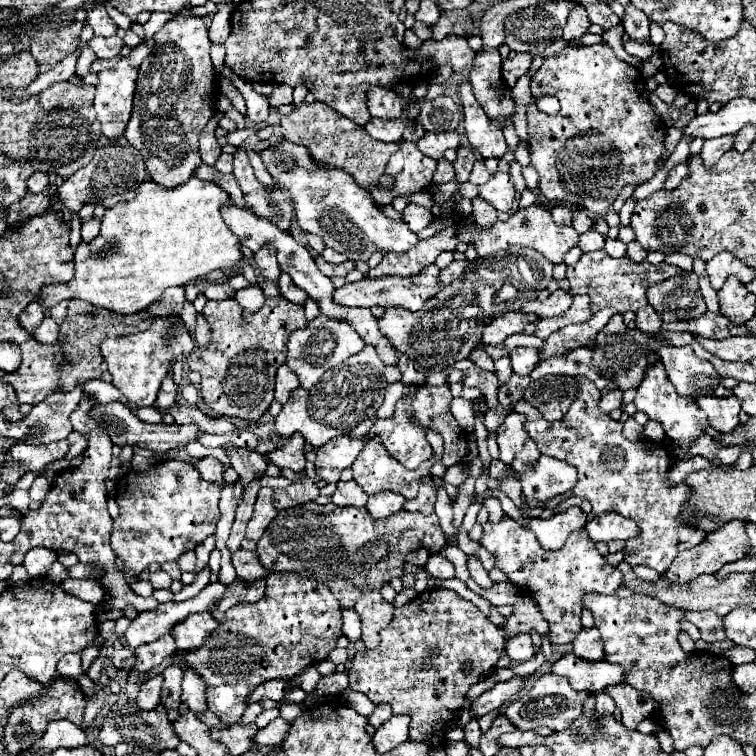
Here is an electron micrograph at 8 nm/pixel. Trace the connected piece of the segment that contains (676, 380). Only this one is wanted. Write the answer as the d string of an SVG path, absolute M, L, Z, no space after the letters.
M664 345L658 355L664 363L668 379L680 395L710 395L720 385L720 375L716 375L712 363L698 359L690 345L678 349Z

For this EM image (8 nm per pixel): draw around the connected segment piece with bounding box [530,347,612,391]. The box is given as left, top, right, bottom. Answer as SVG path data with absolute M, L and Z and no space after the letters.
M580 347L576 351L570 351L564 357L550 357L538 363L538 367L530 373L532 379L540 379L544 375L558 375L558 373L568 373L568 375L580 375L588 377L600 391L606 391L612 385L610 377L602 377L600 371L596 369L592 361L592 349Z

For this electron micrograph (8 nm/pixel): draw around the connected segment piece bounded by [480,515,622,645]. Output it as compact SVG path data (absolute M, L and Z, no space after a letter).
M508 515L498 525L486 521L482 529L480 544L494 555L496 567L506 573L518 591L538 603L544 619L550 623L550 641L556 645L572 643L580 633L580 597L584 593L614 593L622 585L622 573L600 555L584 529L570 533L566 545L558 551L544 551L534 533L520 527Z

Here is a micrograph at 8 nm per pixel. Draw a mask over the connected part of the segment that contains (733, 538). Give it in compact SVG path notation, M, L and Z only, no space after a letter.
M734 519L734 521L728 521L724 527L720 527L718 531L714 533L708 533L706 539L696 547L696 549L690 549L690 551L684 551L676 557L676 561L670 565L666 577L672 581L672 583L688 583L692 579L696 579L696 575L704 575L704 573L716 573L720 571L726 563L732 563L732 561L738 561L738 559L744 559L750 551L750 539L744 531L744 525L746 521L742 519Z

